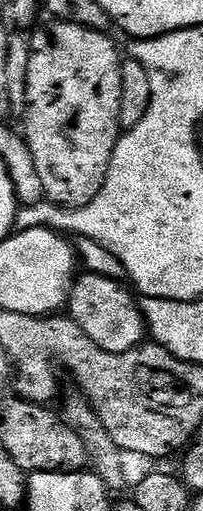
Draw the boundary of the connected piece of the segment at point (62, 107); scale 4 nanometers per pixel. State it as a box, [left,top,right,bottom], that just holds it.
[24,22,123,210]

